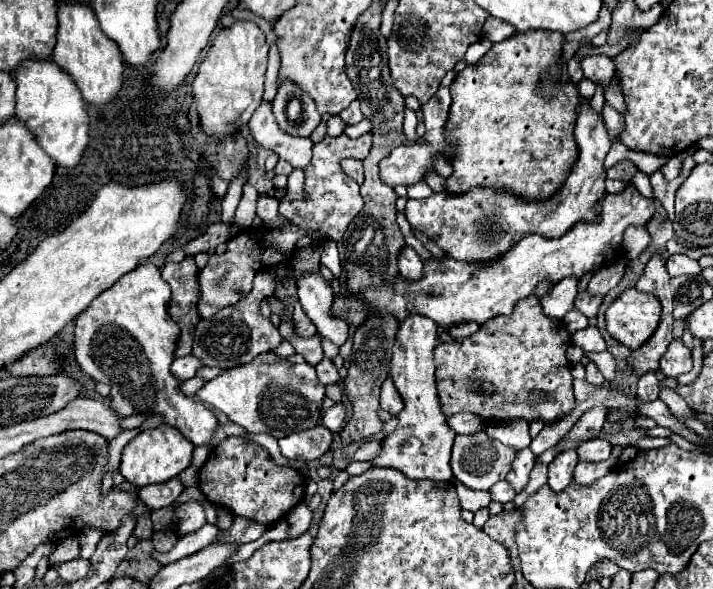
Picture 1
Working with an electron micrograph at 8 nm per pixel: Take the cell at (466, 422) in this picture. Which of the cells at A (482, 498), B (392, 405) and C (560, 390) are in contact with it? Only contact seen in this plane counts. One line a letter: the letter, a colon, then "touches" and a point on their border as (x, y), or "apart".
A: apart
B: apart
C: touches (470, 412)

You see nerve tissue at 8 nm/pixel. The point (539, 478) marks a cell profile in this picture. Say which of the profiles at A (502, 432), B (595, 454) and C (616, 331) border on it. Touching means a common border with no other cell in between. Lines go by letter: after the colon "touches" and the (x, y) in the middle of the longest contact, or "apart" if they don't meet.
A: apart
B: apart
C: apart

